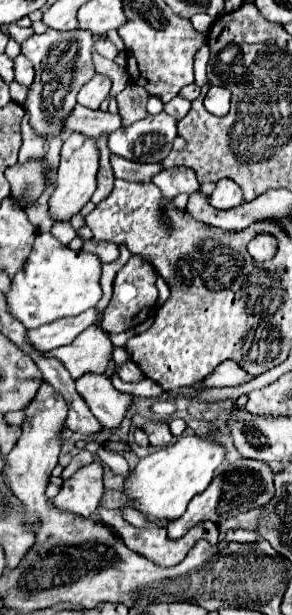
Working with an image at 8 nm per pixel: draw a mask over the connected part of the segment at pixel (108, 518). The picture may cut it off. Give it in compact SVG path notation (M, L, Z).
M99 508L99 518L101 518L103 524L107 524L107 526L113 528L113 532L125 542L127 548L131 548L133 552L143 554L145 558L149 558L149 560L153 560L155 564L161 564L161 566L179 564L179 562L187 556L187 552L191 550L191 546L193 546L197 540L201 540L201 538L209 540L211 544L217 544L217 538L219 538L219 528L217 528L217 524L213 524L213 522L201 522L201 524L197 524L197 528L191 528L181 540L169 540L169 536L165 536L165 528L145 530L145 528L135 528L135 526L131 526L127 520L121 518L121 508L117 508L117 510Z

